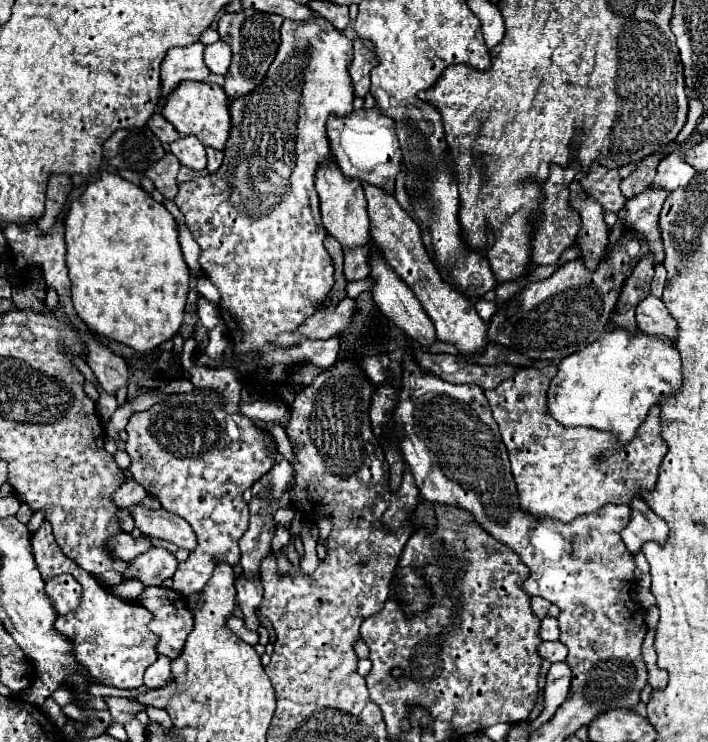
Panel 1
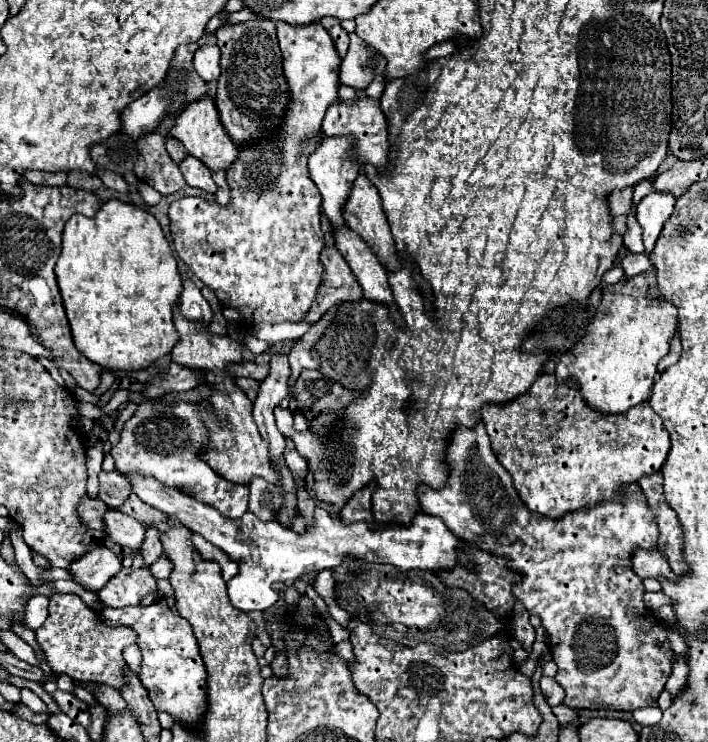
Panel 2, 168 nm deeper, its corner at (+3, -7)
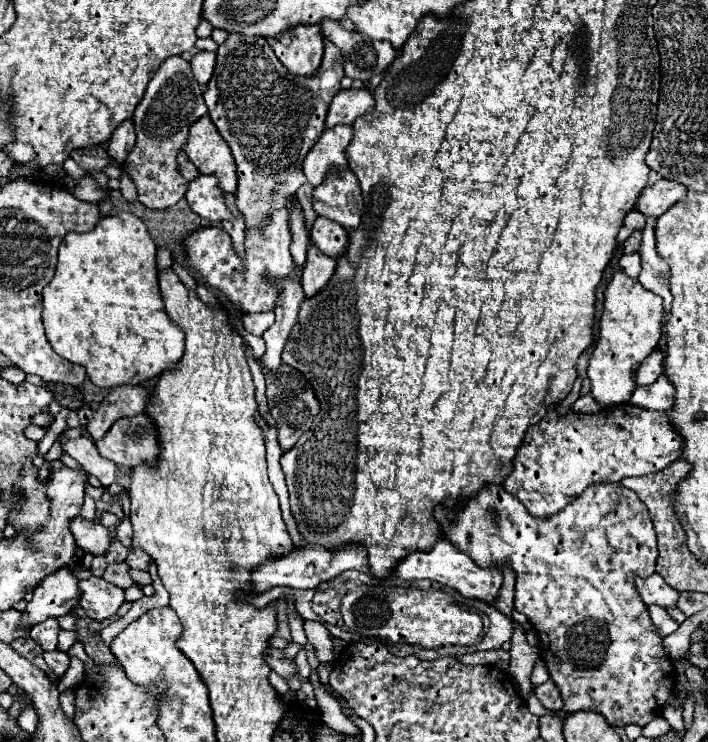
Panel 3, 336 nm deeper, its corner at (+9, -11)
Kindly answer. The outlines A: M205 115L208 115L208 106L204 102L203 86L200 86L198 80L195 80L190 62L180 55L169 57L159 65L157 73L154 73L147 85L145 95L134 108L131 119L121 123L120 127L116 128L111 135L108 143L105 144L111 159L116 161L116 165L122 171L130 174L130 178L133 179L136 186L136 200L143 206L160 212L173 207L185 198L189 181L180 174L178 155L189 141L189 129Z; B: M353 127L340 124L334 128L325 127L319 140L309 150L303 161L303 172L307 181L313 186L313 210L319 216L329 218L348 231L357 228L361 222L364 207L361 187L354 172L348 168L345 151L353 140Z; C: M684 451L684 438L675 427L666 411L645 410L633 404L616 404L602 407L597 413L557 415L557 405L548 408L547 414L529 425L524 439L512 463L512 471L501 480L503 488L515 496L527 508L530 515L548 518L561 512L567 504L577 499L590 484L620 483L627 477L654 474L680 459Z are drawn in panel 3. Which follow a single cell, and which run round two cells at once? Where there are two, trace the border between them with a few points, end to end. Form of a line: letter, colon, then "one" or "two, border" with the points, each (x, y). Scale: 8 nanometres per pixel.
A: two, border (131, 119), (135, 143), (126, 155), (121, 167)
B: two, border (347, 168), (332, 168), (313, 187)
C: one

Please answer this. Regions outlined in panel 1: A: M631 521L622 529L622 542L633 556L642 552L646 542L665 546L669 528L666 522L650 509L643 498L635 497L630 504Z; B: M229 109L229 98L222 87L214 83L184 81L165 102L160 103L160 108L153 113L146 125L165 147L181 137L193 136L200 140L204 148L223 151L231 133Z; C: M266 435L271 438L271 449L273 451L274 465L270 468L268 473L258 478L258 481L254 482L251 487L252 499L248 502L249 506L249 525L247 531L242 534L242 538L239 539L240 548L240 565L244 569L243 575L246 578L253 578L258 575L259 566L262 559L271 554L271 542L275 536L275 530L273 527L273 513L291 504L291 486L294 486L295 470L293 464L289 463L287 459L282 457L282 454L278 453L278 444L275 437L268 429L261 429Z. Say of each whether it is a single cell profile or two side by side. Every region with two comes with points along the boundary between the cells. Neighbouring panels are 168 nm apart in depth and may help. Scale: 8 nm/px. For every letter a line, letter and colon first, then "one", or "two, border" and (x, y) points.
A: one
B: two, border (157, 111), (170, 123), (181, 136)
C: one

